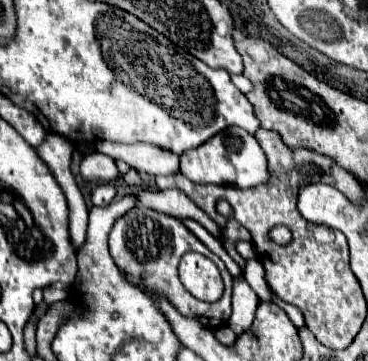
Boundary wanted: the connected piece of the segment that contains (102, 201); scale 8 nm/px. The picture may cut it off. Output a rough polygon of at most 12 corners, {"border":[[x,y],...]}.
{"border":[[109,183],[95,187],[91,201],[97,207],[109,205],[115,187]]}

